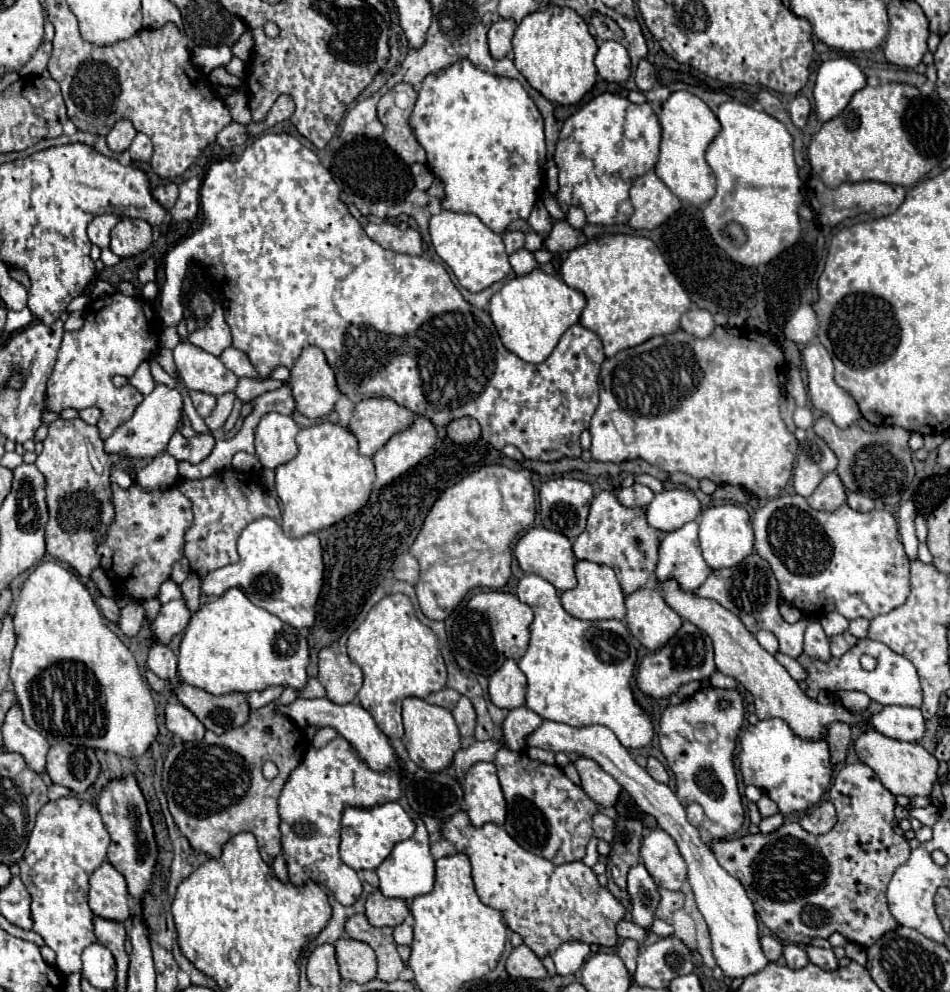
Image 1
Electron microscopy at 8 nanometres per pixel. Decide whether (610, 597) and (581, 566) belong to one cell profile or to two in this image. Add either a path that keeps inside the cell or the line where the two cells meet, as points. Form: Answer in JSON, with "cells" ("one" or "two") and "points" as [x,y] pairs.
{"cells":"one","points":[[601,587]]}

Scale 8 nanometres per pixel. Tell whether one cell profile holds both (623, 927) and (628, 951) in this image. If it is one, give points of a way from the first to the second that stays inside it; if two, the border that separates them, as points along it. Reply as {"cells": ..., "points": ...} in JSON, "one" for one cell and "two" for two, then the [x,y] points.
{"cells":"two","points":[[620,941],[626,939],[633,939],[641,945]]}

